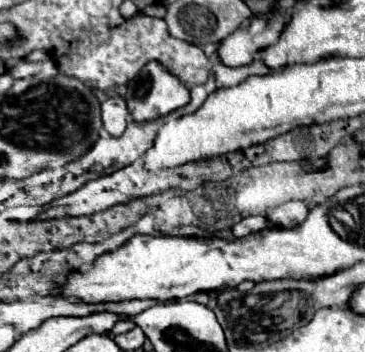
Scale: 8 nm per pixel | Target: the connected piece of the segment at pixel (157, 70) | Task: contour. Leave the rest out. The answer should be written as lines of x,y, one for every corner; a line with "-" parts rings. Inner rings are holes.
147,63
127,85
127,107
133,121
153,121
189,103
189,89
161,63

